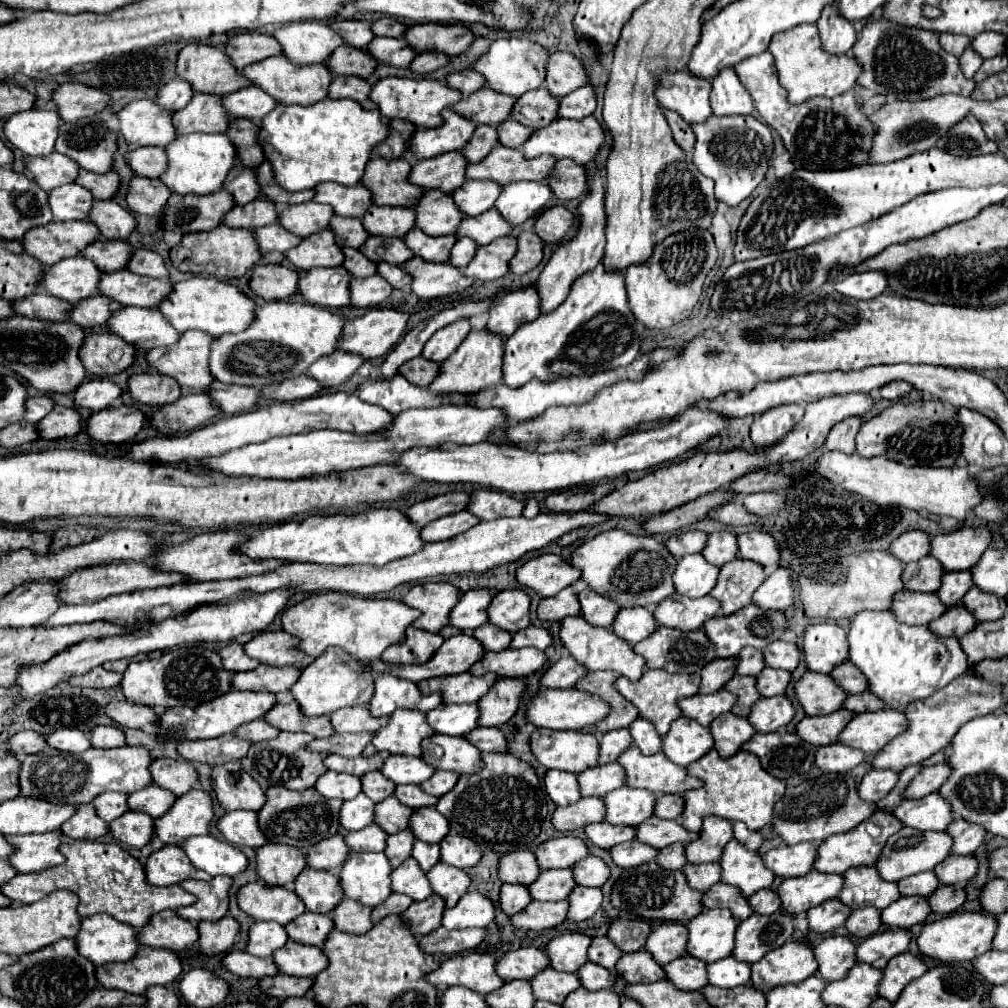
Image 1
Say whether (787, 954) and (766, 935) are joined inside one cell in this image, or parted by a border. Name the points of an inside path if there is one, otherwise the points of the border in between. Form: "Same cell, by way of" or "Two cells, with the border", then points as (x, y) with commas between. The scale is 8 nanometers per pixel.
Two cells, with the border (751, 965), (761, 960), (771, 950), (780, 948), (783, 944), (792, 941)

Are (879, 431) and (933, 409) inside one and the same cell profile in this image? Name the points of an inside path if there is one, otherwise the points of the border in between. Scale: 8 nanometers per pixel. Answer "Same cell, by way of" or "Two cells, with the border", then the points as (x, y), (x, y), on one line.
Same cell, by way of (905, 417)

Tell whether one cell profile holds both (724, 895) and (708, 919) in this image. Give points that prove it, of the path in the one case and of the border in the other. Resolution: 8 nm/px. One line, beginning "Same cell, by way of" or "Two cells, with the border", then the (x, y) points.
Two cells, with the border (704, 909), (728, 908), (728, 911), (731, 911), (732, 915), (738, 921), (740, 921)

